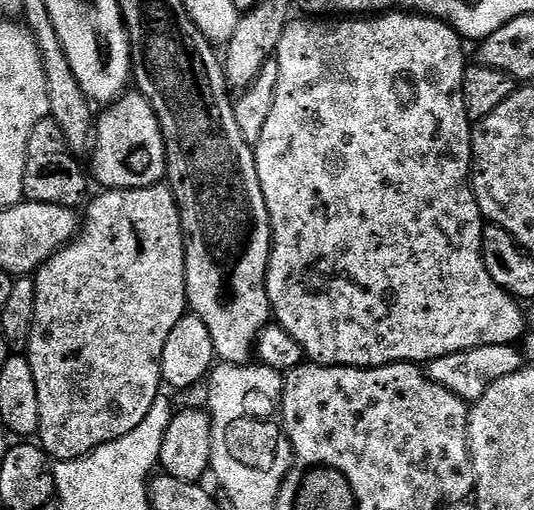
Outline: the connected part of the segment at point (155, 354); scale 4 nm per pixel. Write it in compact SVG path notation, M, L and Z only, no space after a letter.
M168 184L152 185L146 189L110 189L98 192L98 197L84 206L83 220L79 232L73 240L67 242L55 255L42 263L33 277L35 283L35 319L31 327L31 339L27 356L31 371L35 374L35 391L39 391L39 427L36 436L39 444L54 462L79 459L103 443L111 443L127 431L135 431L143 423L151 403L163 389L161 379L161 360L163 346L167 344L167 335L175 328L175 323L187 315L187 287L185 286L185 240L181 226L181 212L177 200Z

